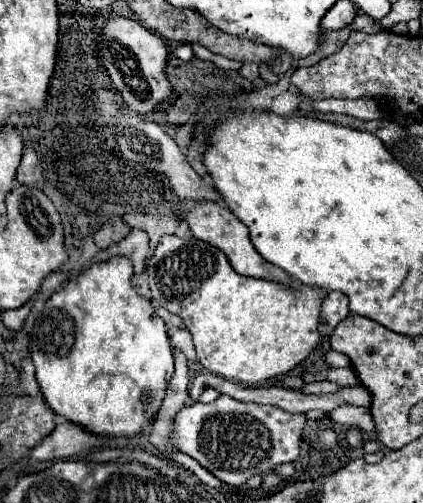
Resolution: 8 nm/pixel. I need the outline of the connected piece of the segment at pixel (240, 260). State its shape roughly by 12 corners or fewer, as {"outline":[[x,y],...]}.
{"outline":[[194,203],[186,221],[244,277],[292,285],[220,203]]}

